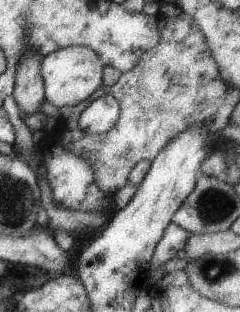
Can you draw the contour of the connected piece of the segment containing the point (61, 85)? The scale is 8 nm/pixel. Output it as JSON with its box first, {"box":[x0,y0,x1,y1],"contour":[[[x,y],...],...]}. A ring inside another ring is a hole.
{"box":[41,45,104,108],"contour":[[[82,45],[58,49],[43,56],[41,75],[45,85],[46,100],[59,108],[89,100],[89,97],[103,84],[103,69],[104,65],[96,51]]]}

